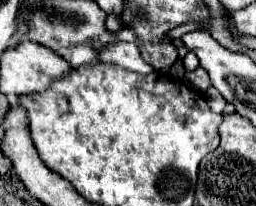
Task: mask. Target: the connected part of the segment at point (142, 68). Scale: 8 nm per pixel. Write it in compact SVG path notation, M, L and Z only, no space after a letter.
M120 42L118 46L108 46L100 52L100 62L110 62L110 64L118 64L126 70L134 70L140 74L148 74L152 72L152 68L142 60L140 50L136 44L130 42Z

